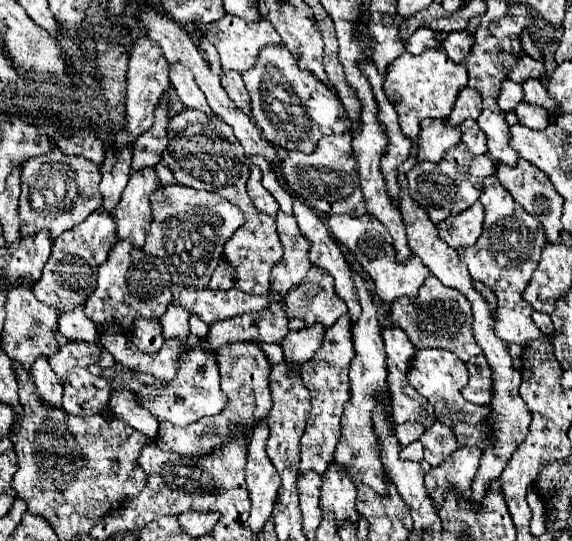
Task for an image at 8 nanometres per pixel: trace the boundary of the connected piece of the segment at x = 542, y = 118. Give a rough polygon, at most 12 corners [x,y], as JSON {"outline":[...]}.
{"outline":[[520,103],[518,121],[530,129],[550,125],[550,113],[538,105]]}

